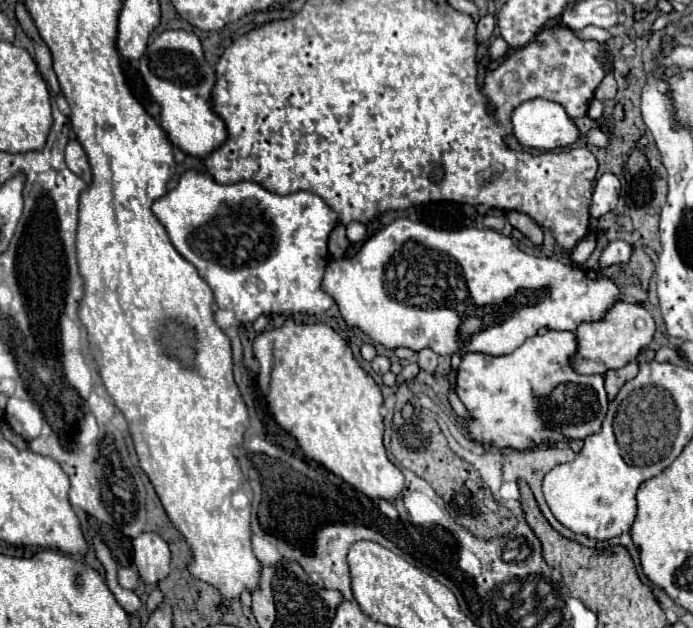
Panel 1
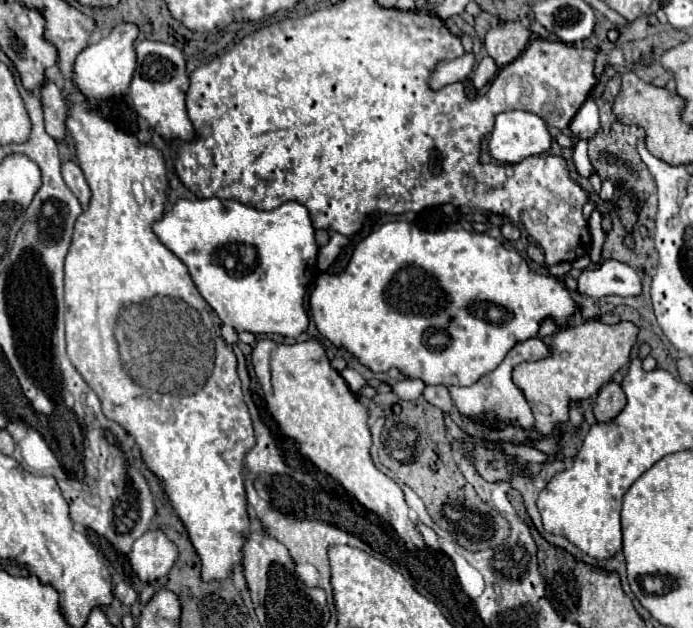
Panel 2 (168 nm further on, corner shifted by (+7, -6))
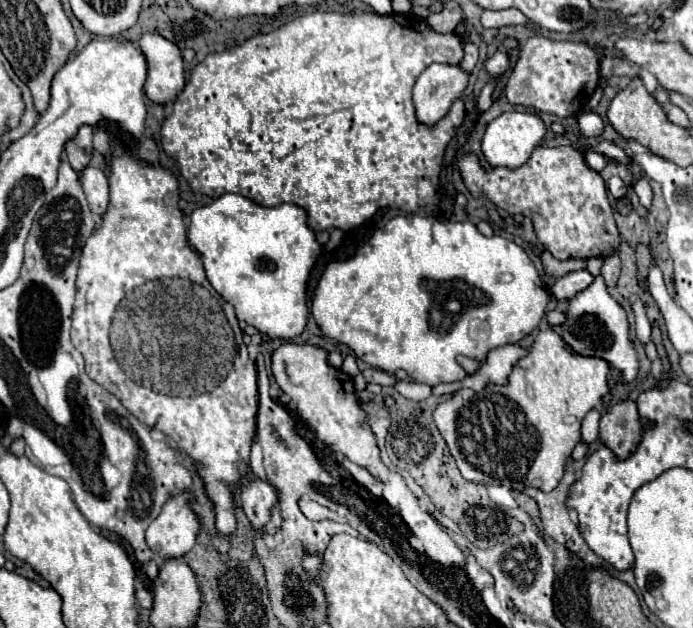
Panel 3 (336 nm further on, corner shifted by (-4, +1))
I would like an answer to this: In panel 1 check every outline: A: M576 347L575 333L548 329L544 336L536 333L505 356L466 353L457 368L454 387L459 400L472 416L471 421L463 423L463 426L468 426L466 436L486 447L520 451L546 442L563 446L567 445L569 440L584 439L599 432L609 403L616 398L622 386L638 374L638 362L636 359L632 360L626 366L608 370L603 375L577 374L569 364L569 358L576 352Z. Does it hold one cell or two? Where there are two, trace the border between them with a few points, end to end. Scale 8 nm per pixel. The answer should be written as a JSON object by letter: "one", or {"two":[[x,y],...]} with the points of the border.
{"A":{"two":[[603,375],[603,388],[609,402]]}}

